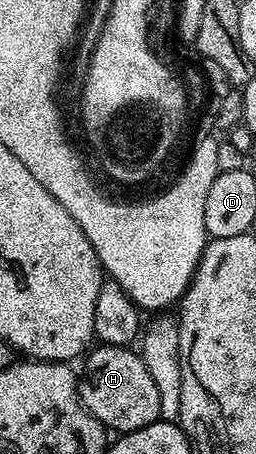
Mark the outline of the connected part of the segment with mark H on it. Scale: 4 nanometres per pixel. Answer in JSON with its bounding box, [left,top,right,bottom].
[78,345,161,435]

